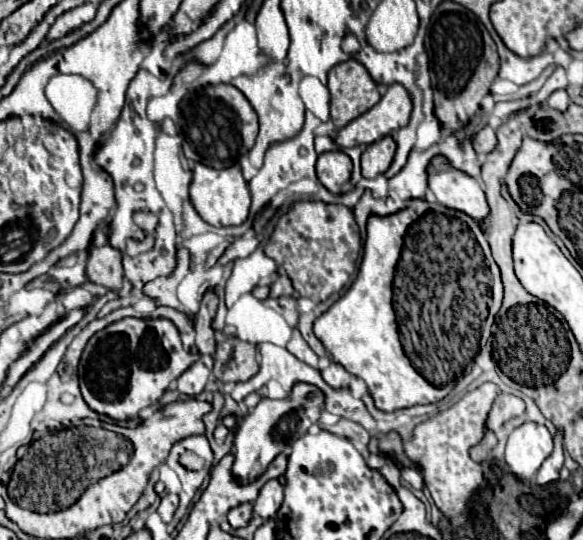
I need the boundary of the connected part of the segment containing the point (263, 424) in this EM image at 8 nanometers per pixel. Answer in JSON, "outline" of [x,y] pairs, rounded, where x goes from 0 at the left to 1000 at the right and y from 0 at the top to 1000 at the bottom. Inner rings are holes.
{"outline":[[[504,711],[501,726],[487,741],[467,741],[467,737],[449,737],[432,763],[419,770],[412,781],[412,796],[401,807],[401,863],[398,878],[405,885],[419,885],[425,893],[439,889],[460,859],[487,833],[491,819],[497,811],[515,811],[528,800],[535,785],[545,781],[549,763],[556,756],[556,733],[549,719],[539,719],[535,711]]]}

